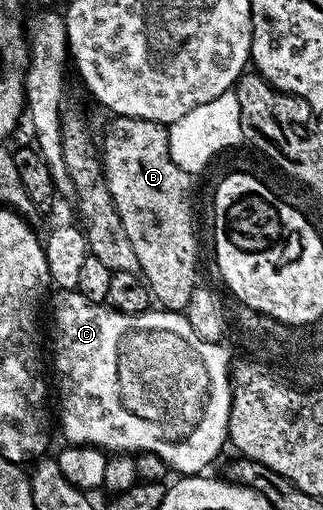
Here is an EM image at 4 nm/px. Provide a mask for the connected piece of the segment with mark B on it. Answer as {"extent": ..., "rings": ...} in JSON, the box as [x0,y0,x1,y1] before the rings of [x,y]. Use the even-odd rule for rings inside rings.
{"extent":[102,116,200,312],"rings":[[[119,116],[111,120],[113,122],[108,126],[104,144],[102,140],[102,165],[108,191],[122,220],[122,228],[126,236],[130,236],[130,244],[134,244],[134,256],[138,256],[140,274],[148,283],[153,299],[165,310],[182,312],[190,304],[190,296],[194,296],[194,288],[198,285],[196,253],[200,246],[196,243],[196,214],[192,211],[193,175],[174,164],[165,123]]]}

